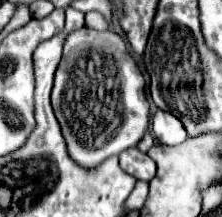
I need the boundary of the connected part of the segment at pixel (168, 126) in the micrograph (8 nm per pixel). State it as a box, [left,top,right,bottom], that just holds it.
[151,110,187,146]

